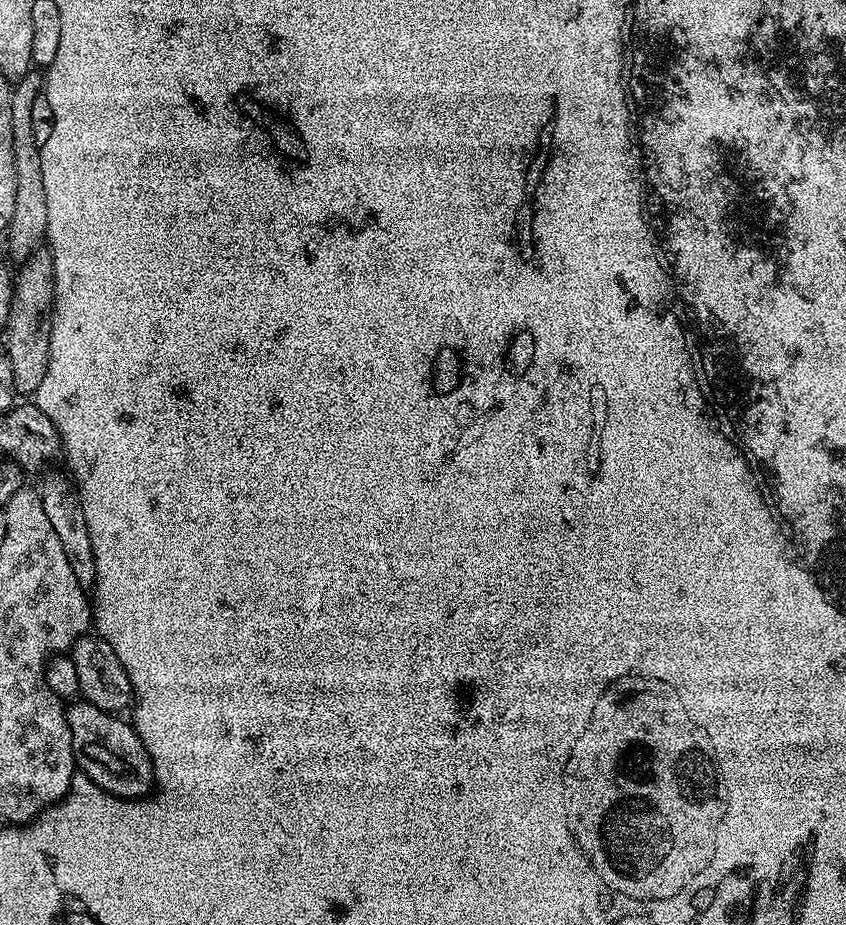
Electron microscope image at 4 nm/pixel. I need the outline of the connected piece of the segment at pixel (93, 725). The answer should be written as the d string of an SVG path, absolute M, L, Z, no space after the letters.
M87 698L77 699L67 705L68 725L72 731L72 743L79 759L83 761L82 772L104 792L125 798L144 798L148 787L154 784L154 765L146 746L140 740L135 727L119 715L104 712Z

